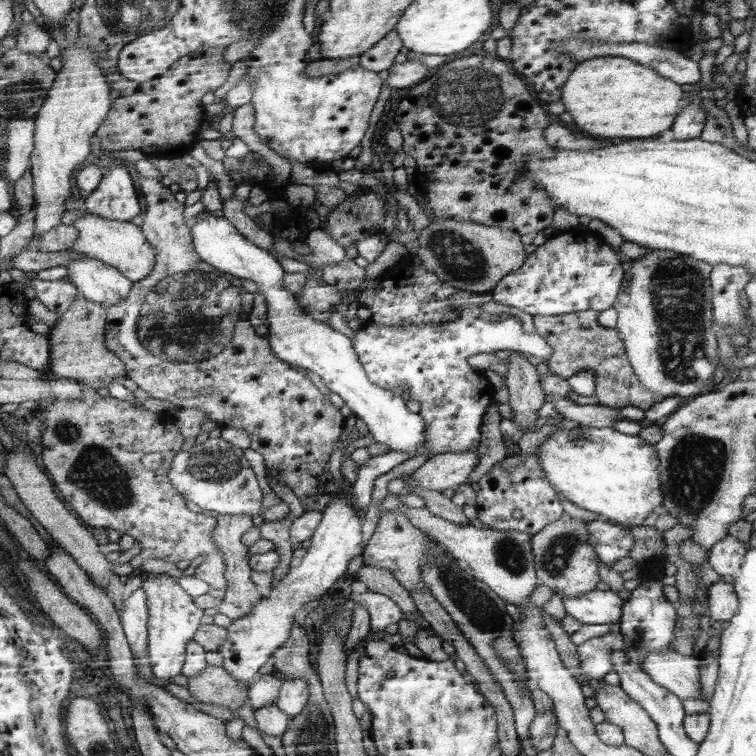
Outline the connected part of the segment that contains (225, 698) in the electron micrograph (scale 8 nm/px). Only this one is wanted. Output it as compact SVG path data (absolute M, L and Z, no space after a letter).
M207 665L196 676L188 676L188 690L190 694L204 704L214 706L226 706L226 708L238 708L248 704L249 686L242 681L237 681L224 667Z

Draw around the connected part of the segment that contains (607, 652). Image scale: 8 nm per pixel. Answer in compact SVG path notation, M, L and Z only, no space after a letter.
M607 633L602 636L593 637L586 640L583 644L576 647L579 654L579 661L581 662L581 674L576 676L579 680L580 677L592 677L595 679L604 678L608 672L614 671L613 659L611 658L611 650L615 645L619 645L617 636L614 633Z

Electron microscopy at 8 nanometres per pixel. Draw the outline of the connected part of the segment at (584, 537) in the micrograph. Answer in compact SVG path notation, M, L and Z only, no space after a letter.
M564 514L560 520L548 524L538 534L531 536L531 539L540 584L550 586L554 593L568 598L578 598L596 590L596 584L600 582L599 558L597 551L589 542L590 532L586 530L584 520L572 520Z

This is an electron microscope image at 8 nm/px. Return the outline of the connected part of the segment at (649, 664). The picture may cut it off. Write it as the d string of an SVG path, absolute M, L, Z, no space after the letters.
M671 646L661 652L650 652L641 669L650 678L682 700L703 700L701 693L700 665L694 655L684 656Z

